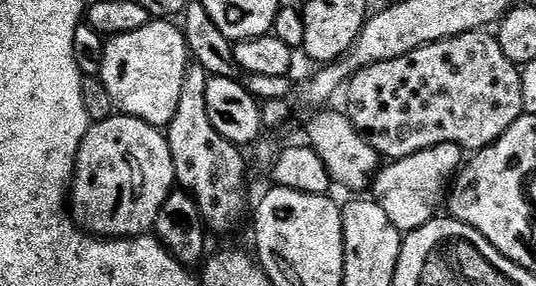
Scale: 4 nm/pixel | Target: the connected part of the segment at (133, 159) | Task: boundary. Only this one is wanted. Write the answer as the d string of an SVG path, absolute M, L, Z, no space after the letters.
M116 113L105 121L92 123L81 141L69 183L69 211L84 232L108 239L130 239L154 228L157 213L161 213L161 205L165 205L175 186L175 166L166 134L137 117Z

